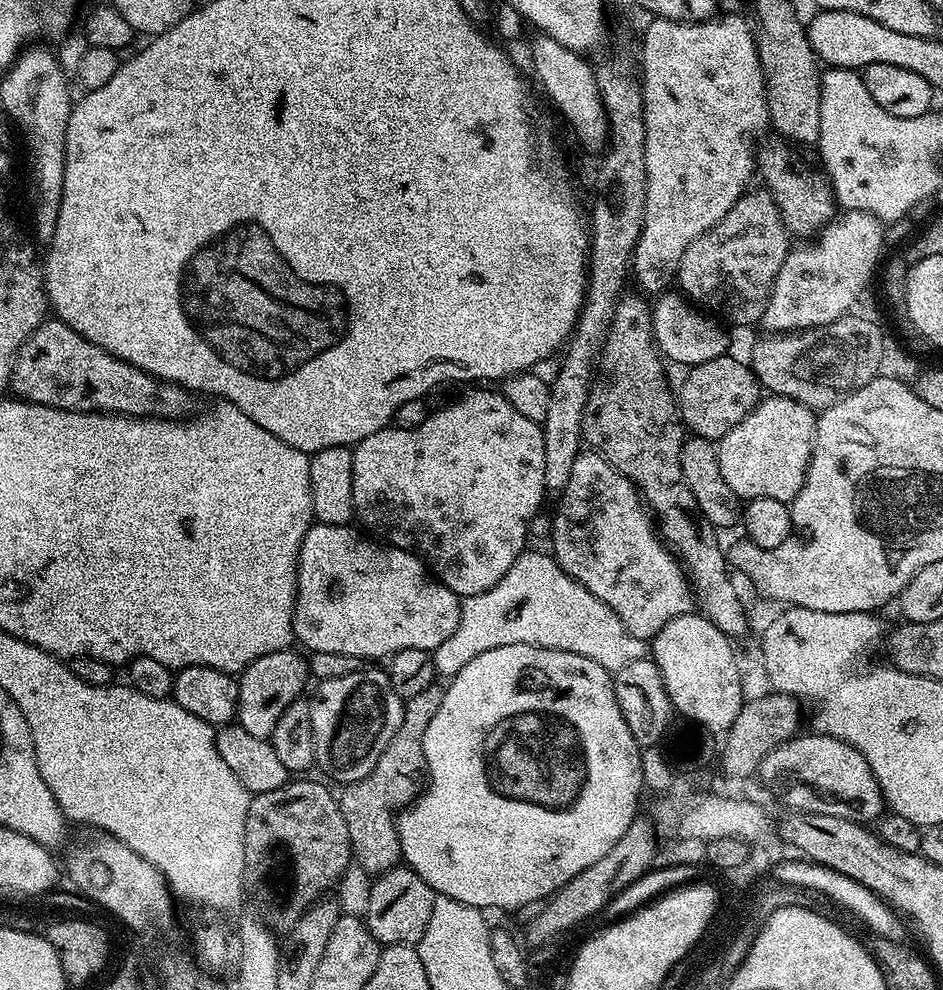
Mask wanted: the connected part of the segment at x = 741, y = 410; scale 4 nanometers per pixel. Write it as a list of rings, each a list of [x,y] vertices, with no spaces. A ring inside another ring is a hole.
[[[732,354],[714,358],[710,362],[691,365],[687,369],[688,377],[684,380],[680,392],[678,388],[678,407],[680,419],[687,431],[693,436],[701,436],[713,442],[719,442],[724,435],[746,414],[756,409],[762,399],[762,389],[751,367],[740,360],[735,360]]]

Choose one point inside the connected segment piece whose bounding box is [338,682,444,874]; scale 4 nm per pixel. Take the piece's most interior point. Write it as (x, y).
(370, 805)

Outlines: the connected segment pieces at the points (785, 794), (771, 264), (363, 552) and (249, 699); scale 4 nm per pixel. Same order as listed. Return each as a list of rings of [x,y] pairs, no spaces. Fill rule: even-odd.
[[[797,734],[782,746],[770,750],[770,754],[766,754],[766,758],[760,764],[758,780],[761,780],[785,804],[785,809],[813,812],[814,814],[830,814],[861,822],[879,821],[886,808],[884,795],[880,789],[880,783],[876,781],[866,762],[866,758],[862,758],[862,754],[855,746],[842,742],[833,736],[804,735]]]
[[[767,190],[759,191],[745,192],[738,198],[738,202],[734,202],[734,206],[730,206],[726,218],[722,218],[710,230],[694,238],[690,246],[686,246],[686,254],[682,254],[682,262],[674,277],[675,283],[680,283],[679,291],[691,303],[699,306],[705,313],[721,321],[729,320],[732,324],[759,325],[763,321],[774,280],[778,278],[778,270],[782,270],[782,262],[786,262],[790,251],[790,233],[780,216],[776,199]]]
[[[319,522],[313,523],[312,527],[309,528],[300,547],[300,560],[296,564],[296,609],[292,615],[292,631],[295,639],[301,640],[308,647],[309,653],[354,654],[364,662],[376,660],[379,656],[390,658],[398,650],[435,652],[438,646],[442,646],[442,642],[446,642],[446,638],[450,638],[450,634],[454,634],[454,630],[458,630],[461,597],[455,596],[445,584],[441,584],[439,580],[433,578],[424,561],[415,552],[408,552],[405,548],[385,546],[367,535],[364,535],[365,537],[359,536],[354,529],[355,527],[346,524],[321,524]]]
[[[292,651],[266,654],[250,662],[250,666],[246,666],[244,671],[239,673],[240,705],[236,711],[236,720],[247,732],[254,734],[254,738],[268,740],[286,706],[305,695],[304,683],[309,683],[310,680],[308,661],[303,655],[300,657]]]

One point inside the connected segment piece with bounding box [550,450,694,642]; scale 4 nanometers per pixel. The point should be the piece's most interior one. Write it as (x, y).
(603, 535)

